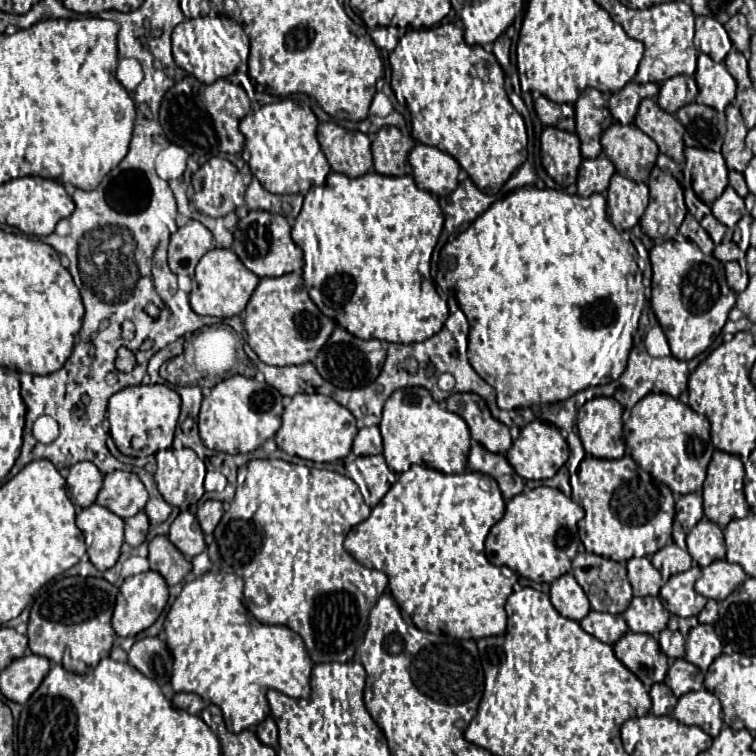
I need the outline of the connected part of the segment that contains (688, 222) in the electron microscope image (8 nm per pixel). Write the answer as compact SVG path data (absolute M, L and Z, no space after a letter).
M688 213L682 223L679 231L688 240L694 242L700 250L705 254L712 254L715 245L708 235L708 233L701 227L699 221L697 221L690 213Z

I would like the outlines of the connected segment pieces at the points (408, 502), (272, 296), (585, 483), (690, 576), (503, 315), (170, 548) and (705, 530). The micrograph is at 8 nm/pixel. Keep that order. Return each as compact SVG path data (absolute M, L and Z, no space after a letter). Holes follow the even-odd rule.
M412 465L408 471L404 471L398 477L398 481L390 487L390 491L382 497L382 501L372 509L370 517L350 529L350 533L346 535L346 541L344 541L344 549L365 567L369 568L370 565L370 567L386 573L389 581L388 588L390 588L390 591L394 589L394 599L400 603L400 609L410 615L410 619L414 621L414 625L418 629L430 631L430 633L450 633L452 637L458 637L458 639L482 639L482 637L490 637L490 635L502 635L506 631L504 603L506 603L508 595L512 593L512 585L518 581L518 575L512 569L508 569L506 566L498 567L492 565L486 559L486 555L484 555L484 539L486 539L490 527L502 519L504 505L506 503L502 499L498 483L492 477L484 475L484 473L476 473L476 471L468 473L466 471L466 473L460 473L460 475L446 475L446 473L440 473L440 471L436 471L432 467L426 467L426 465ZM408 575L420 575L420 577L414 577L410 583L406 583Z
M300 271L280 277L262 277L246 305L244 329L248 333L248 345L266 365L284 367L314 361L334 327L336 323L310 301Z
M570 432L566 440L571 452L567 461L571 497L586 511L578 523L578 537L586 551L624 563L632 557L654 555L662 549L672 535L674 499L670 489L664 489L660 501L646 501L646 489L642 489L640 495L640 467L630 455L622 459L596 459L586 455L576 433Z
M694 565L692 569L670 577L668 583L660 589L659 596L662 599L662 605L672 615L692 617L704 609L706 599L700 593L696 593L696 589L694 589L694 583L700 575L702 575L700 567Z
M525 186L516 189L516 191L512 191L508 197L498 199L496 203L492 203L466 231L462 231L454 241L446 243L442 249L441 256L453 256L456 257L456 261L458 261L458 267L455 267L452 271L454 273L444 274L445 281L448 285L448 292L453 293L456 297L460 309L464 311L464 315L466 315L466 319L468 319L468 323L470 323L470 333L468 333L468 359L470 359L470 365L474 367L474 371L476 371L488 385L494 387L494 391L496 391L496 403L498 403L500 409L514 409L514 407L530 407L530 405L534 405L534 403L556 403L556 401L564 401L564 399L568 399L568 397L572 397L574 393L582 391L582 389L588 389L588 387L594 387L594 385L604 385L604 383L610 383L610 381L618 379L618 377L622 375L622 371L626 369L628 353L630 353L630 349L632 349L632 337L634 337L634 333L636 333L636 329L638 329L636 325L638 325L640 313L642 313L642 309L644 309L643 275L642 271L638 269L636 262L637 252L631 242L630 231L618 231L614 225L608 221L608 217L606 217L606 199L602 197L602 194L595 193L590 195L590 197L578 197L578 195L568 195L568 193L562 189L539 189L536 186Z
M158 535L150 541L148 561L150 561L150 569L158 571L170 587L182 583L186 573L192 569L190 561L164 535Z
M706 517L698 521L698 525L694 525L694 529L686 537L686 543L688 543L688 553L700 567L706 567L712 561L722 559L726 555L722 529L716 523L708 521Z

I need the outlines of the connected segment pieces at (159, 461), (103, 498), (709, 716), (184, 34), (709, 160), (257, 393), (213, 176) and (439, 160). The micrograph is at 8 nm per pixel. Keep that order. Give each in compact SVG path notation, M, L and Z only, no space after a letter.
M192 449L156 453L154 481L166 503L188 509L204 495L204 461Z
M114 471L104 477L104 485L98 493L96 503L120 515L122 519L128 519L144 509L148 497L146 487L136 473Z
M700 689L682 695L674 707L674 717L684 725L698 725L716 737L722 729L722 707L714 693Z
M206 15L198 19L188 19L180 23L172 33L172 55L180 69L198 81L210 85L216 79L224 79L239 70L248 71L250 41L244 29L228 17L222 15Z
M684 149L688 161L694 161L692 167L692 187L696 195L710 205L722 191L728 187L728 167L722 153L710 149Z
M232 375L220 381L208 397L202 401L198 429L200 439L208 449L222 453L252 453L266 439L274 437L282 425L282 395L270 387L268 383L258 383L256 379L248 379L242 375Z
M212 157L192 175L189 200L208 217L224 217L244 204L246 184L230 161Z
M418 143L410 151L410 165L416 185L428 193L450 195L458 187L458 161L436 147Z

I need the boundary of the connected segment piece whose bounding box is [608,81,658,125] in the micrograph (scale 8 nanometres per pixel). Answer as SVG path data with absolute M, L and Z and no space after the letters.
M630 81L624 89L620 89L618 93L614 93L610 97L610 101L608 101L610 113L622 125L634 123L634 117L636 117L640 101L646 99L646 97L654 97L654 95L658 95L658 85L656 83L640 85L636 81Z

